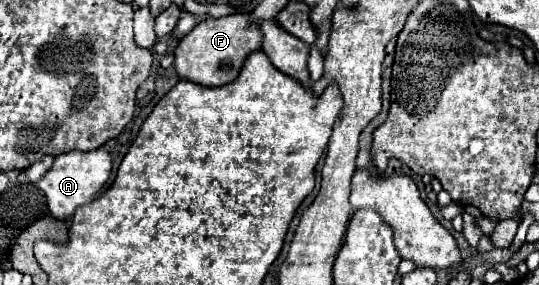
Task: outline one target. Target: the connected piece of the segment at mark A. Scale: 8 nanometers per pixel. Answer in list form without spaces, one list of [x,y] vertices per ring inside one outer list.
[[[98,147],[90,151],[72,149],[70,153],[62,153],[54,157],[52,169],[36,183],[36,187],[46,195],[52,217],[70,219],[80,205],[86,205],[96,197],[96,193],[108,181],[110,171],[112,171],[112,151],[110,149],[106,147]]]

